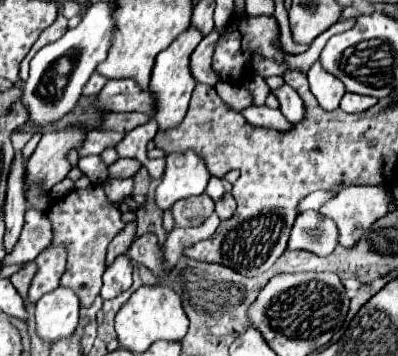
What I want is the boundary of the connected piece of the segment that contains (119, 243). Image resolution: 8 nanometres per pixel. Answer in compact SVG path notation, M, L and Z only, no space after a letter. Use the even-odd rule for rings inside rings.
M128 222L126 228L124 228L124 230L110 242L110 246L108 246L108 254L106 254L106 266L110 266L110 264L116 260L116 256L126 254L128 246L132 244L134 234L136 234L136 222Z

